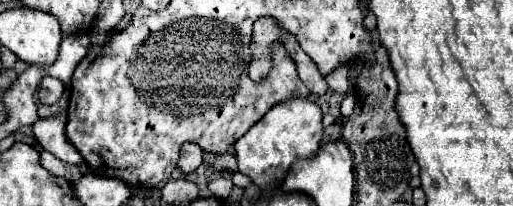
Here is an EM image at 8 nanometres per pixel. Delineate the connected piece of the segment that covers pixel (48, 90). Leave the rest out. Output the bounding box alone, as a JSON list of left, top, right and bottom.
[39,76,65,106]

